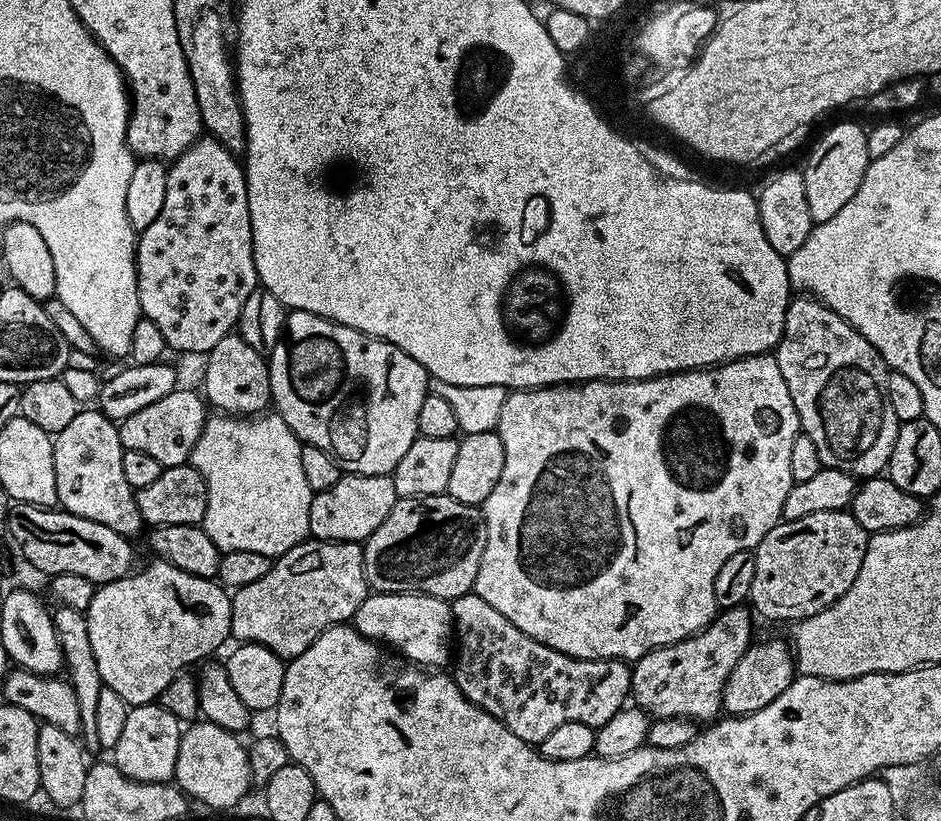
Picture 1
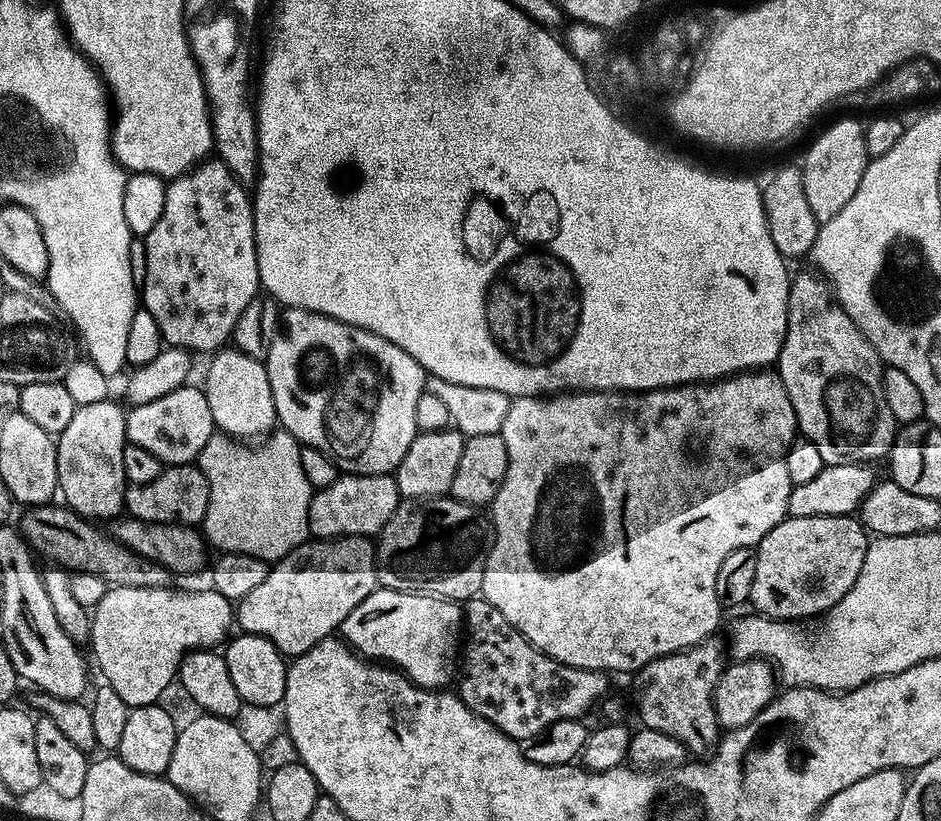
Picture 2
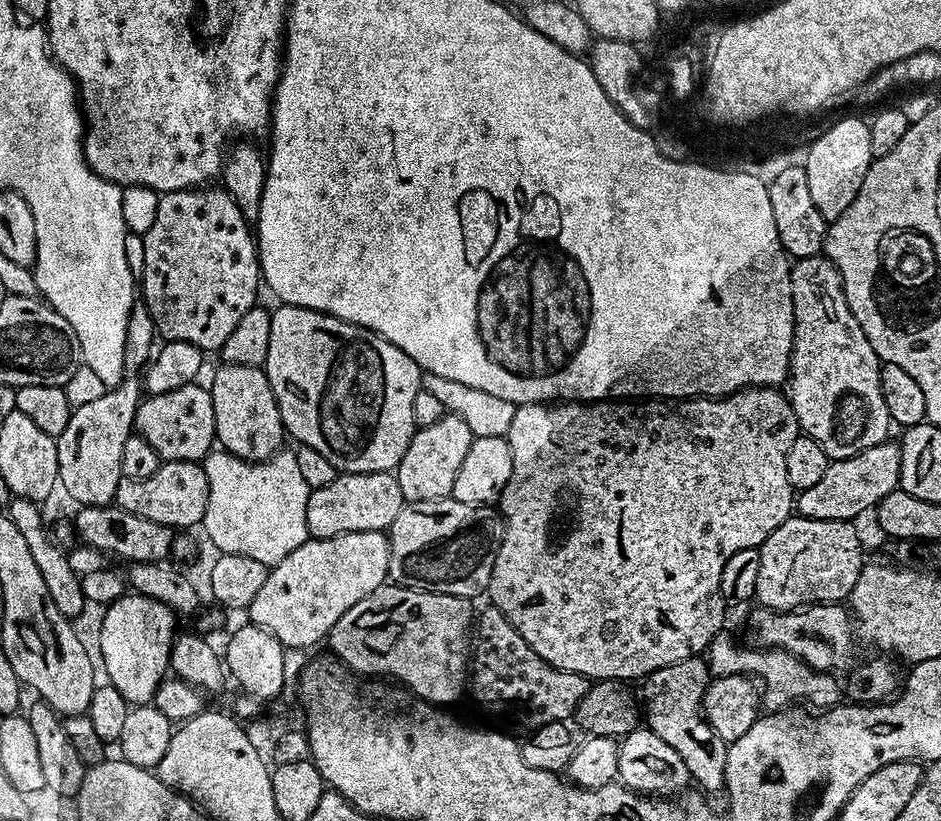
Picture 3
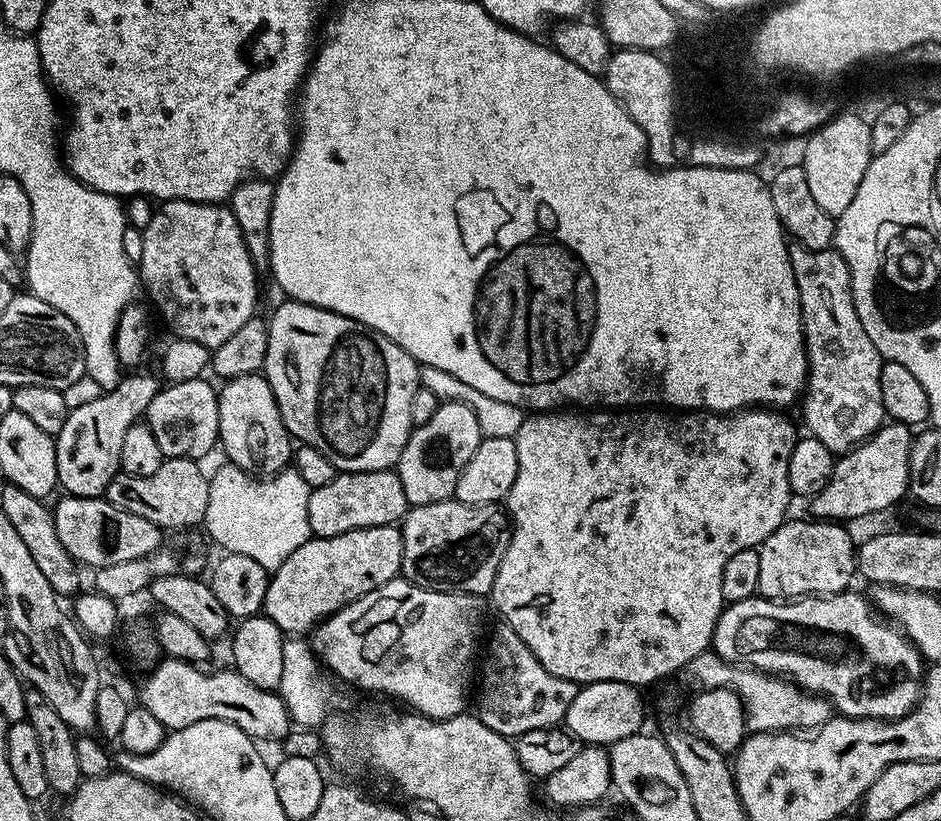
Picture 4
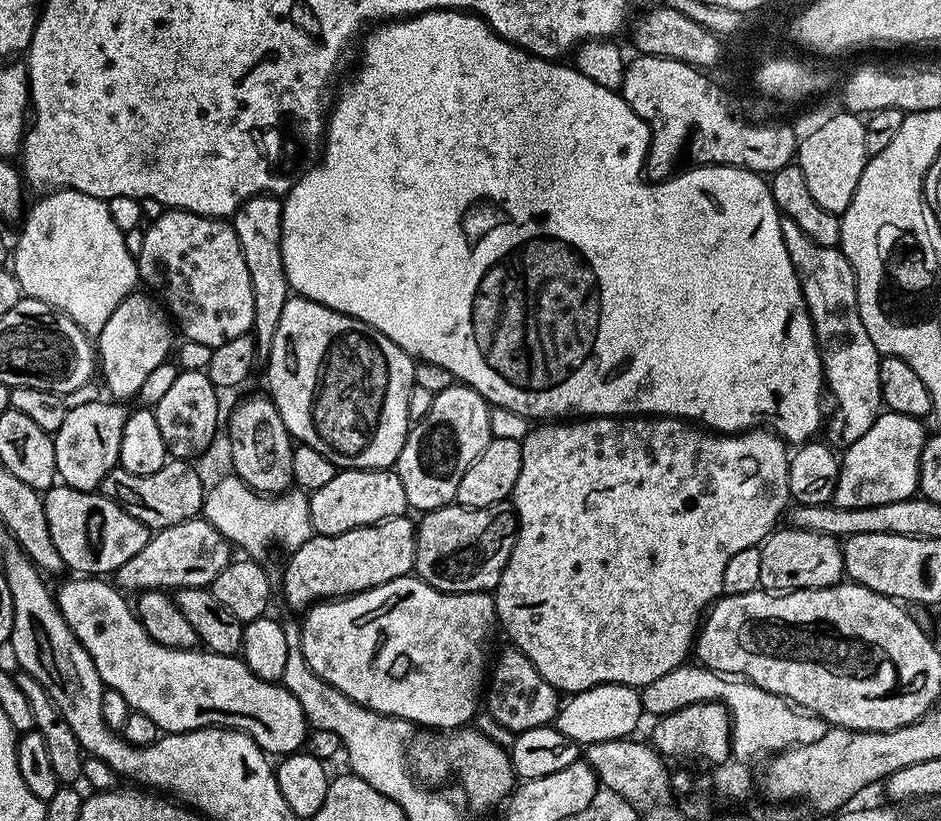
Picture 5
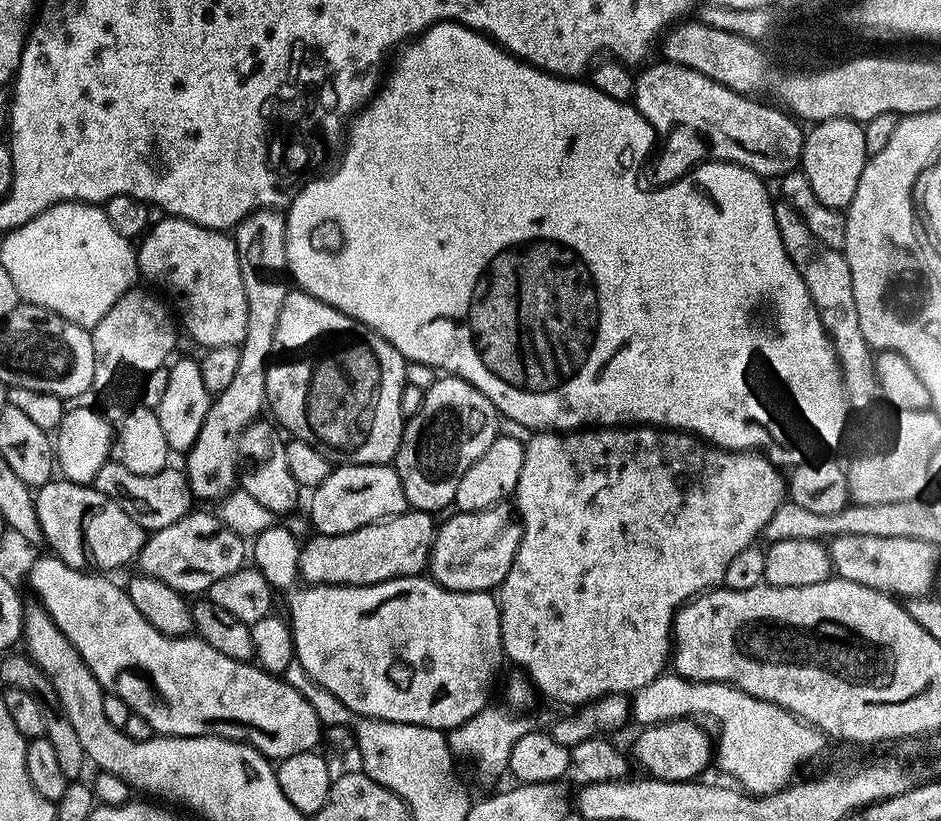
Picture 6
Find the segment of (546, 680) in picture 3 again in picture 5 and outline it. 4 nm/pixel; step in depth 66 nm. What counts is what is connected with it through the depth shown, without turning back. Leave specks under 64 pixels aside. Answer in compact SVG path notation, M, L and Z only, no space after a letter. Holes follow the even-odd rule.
M508 646L493 664L491 661L486 676L486 700L487 696L491 723L499 724L505 733L511 734L551 725L562 705L561 693L550 686L538 670L534 670L530 658L526 658L526 654L519 652L515 646Z

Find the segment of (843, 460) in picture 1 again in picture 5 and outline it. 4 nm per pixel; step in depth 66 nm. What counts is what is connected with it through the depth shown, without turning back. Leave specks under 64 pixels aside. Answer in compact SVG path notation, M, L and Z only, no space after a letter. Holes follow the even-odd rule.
M781 216L780 225L782 226L782 242L786 242L786 254L790 254L790 262L796 271L804 300L808 303L810 332L814 337L815 347L816 344L820 347L818 358L824 364L824 383L830 396L832 392L832 400L836 403L832 408L832 417L829 420L827 417L826 420L826 432L828 428L829 436L827 439L833 445L847 446L858 442L858 438L862 438L862 434L866 434L866 430L874 426L877 416L882 411L878 382L882 354L874 346L874 342L870 342L870 334L866 334L866 326L862 326L862 318L856 305L856 275L843 252L839 247L818 246L818 242L814 242L810 234L804 233L798 226L798 222L794 222L794 218Z

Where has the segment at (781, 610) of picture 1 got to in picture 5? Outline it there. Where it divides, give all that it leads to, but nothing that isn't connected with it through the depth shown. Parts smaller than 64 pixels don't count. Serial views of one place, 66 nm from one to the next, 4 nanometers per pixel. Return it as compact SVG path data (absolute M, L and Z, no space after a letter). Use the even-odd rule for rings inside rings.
M780 526L764 541L760 588L777 594L797 588L828 588L845 579L844 550L835 536L803 532L791 526Z

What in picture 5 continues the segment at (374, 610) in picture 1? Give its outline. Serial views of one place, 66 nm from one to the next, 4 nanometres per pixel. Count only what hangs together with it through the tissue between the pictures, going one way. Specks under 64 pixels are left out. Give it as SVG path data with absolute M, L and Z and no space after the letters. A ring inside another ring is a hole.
M415 574L402 578L394 578L377 588L359 592L353 596L342 596L335 600L317 602L303 613L301 628L301 650L305 655L310 670L320 679L324 679L332 687L336 687L346 694L347 698L360 703L370 711L378 712L384 716L393 716L406 720L413 726L423 726L428 730L455 730L465 727L468 720L476 712L476 699L481 699L482 689L486 684L486 660L484 664L484 651L488 648L488 635L492 627L497 627L496 602L487 592L443 592L430 586Z

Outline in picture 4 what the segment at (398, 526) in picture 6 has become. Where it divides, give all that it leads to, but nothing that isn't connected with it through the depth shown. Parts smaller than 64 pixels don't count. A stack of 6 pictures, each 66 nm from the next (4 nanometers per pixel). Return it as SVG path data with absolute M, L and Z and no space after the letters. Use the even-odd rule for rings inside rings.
M396 524L309 538L270 576L262 609L289 637L303 637L350 602L400 576L402 534Z

